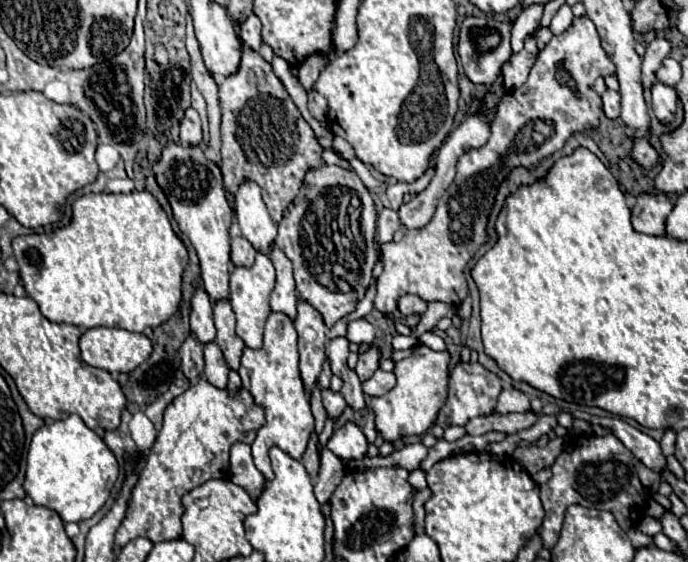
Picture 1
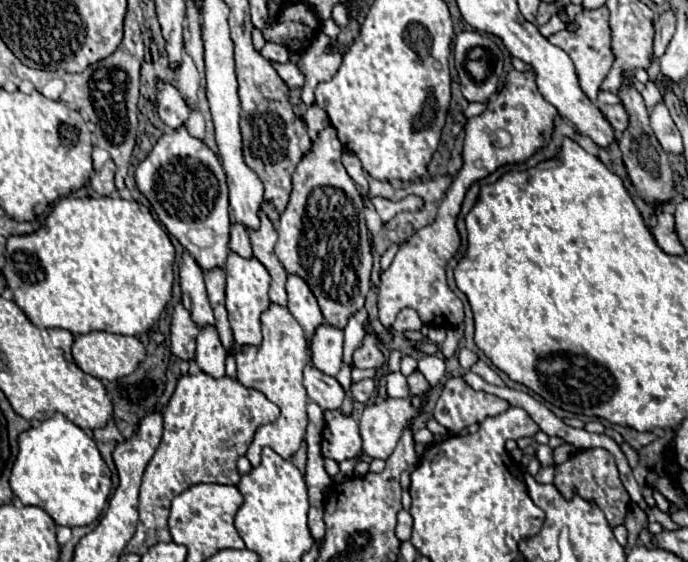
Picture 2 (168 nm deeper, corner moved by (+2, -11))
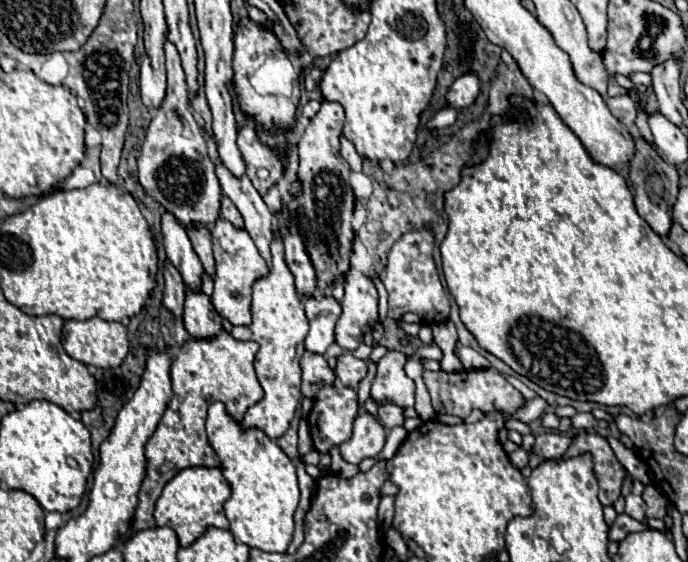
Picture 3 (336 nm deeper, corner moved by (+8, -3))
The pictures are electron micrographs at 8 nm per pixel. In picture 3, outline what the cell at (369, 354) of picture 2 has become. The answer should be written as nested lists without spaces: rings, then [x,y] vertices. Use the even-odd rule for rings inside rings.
[[[350,270],[344,284],[342,316],[336,324],[336,344],[342,350],[356,350],[372,320],[378,320],[378,292],[372,280]]]

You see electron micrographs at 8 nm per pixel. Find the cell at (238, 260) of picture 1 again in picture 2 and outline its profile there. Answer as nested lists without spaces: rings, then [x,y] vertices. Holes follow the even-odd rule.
[[[232,222],[232,228],[230,228],[230,250],[238,252],[240,256],[246,256],[246,258],[252,256],[250,238],[248,238],[248,230],[246,230],[244,224]]]

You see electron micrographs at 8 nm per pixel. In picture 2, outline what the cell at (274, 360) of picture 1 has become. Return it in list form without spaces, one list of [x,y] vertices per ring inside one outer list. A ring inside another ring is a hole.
[[[270,304],[268,310],[262,312],[262,344],[260,346],[242,346],[236,354],[238,364],[238,380],[248,386],[256,388],[266,394],[268,400],[272,400],[280,408],[280,418],[276,422],[264,424],[256,430],[250,448],[246,452],[246,458],[250,464],[258,464],[260,452],[264,446],[270,446],[274,452],[278,452],[282,458],[290,460],[290,456],[298,450],[298,444],[302,444],[306,434],[306,388],[302,386],[302,370],[310,362],[308,356],[308,342],[302,326],[296,322],[296,318],[290,314],[286,306]]]

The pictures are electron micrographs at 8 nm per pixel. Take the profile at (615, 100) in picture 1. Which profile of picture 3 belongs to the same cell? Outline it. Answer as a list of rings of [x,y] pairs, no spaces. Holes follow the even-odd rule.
[[[618,96],[618,98],[608,98],[606,100],[610,112],[614,114],[614,118],[618,118],[622,124],[626,126],[634,126],[636,120],[636,106],[630,100],[630,96]]]

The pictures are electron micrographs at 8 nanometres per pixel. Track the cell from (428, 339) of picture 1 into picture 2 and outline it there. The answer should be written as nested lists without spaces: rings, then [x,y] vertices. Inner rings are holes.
[[[422,356],[418,360],[418,370],[424,374],[430,388],[434,388],[440,382],[440,378],[444,376],[444,358],[440,358],[440,356]]]

